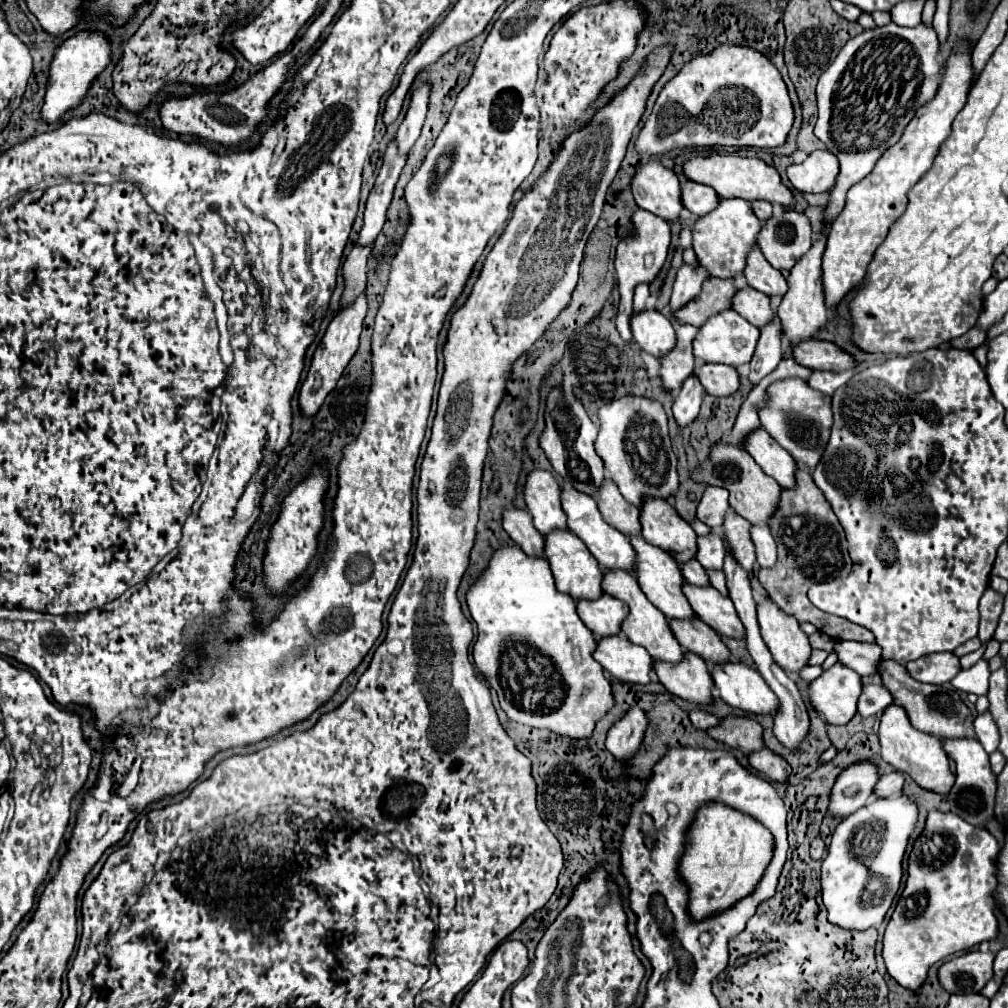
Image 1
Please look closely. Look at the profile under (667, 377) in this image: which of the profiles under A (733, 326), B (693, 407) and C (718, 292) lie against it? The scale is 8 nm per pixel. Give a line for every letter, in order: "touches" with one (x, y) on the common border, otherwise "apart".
A: touches (692, 346)
B: touches (685, 379)
C: touches (688, 325)

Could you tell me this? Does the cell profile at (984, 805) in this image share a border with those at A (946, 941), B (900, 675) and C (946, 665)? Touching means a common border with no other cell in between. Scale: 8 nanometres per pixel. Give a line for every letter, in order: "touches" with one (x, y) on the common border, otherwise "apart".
A: touches (963, 819)
B: touches (957, 737)
C: apart

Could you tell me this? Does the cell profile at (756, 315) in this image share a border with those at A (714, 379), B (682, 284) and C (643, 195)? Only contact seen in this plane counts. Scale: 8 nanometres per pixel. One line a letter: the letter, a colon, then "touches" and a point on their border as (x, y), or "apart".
A: apart
B: apart
C: apart

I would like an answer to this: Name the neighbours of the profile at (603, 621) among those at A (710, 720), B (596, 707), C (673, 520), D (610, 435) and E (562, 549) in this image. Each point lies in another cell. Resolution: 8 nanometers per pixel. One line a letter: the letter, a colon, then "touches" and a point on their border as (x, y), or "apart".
A: apart
B: touches (583, 622)
C: apart
D: apart
E: touches (588, 598)

